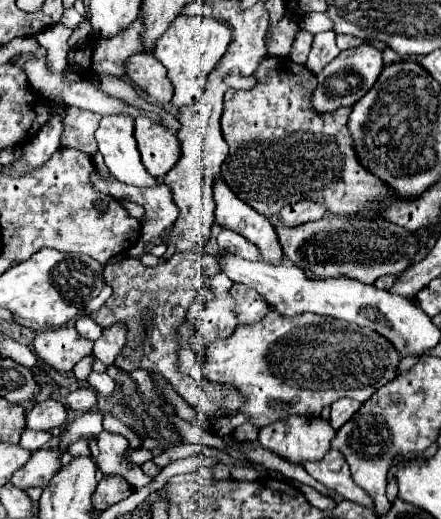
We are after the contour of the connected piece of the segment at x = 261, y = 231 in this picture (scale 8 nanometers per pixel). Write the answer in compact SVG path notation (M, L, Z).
M216 180L214 184L214 202L216 222L220 226L234 230L250 240L260 250L262 262L272 266L278 266L282 262L282 248L270 220L238 200L224 180Z

